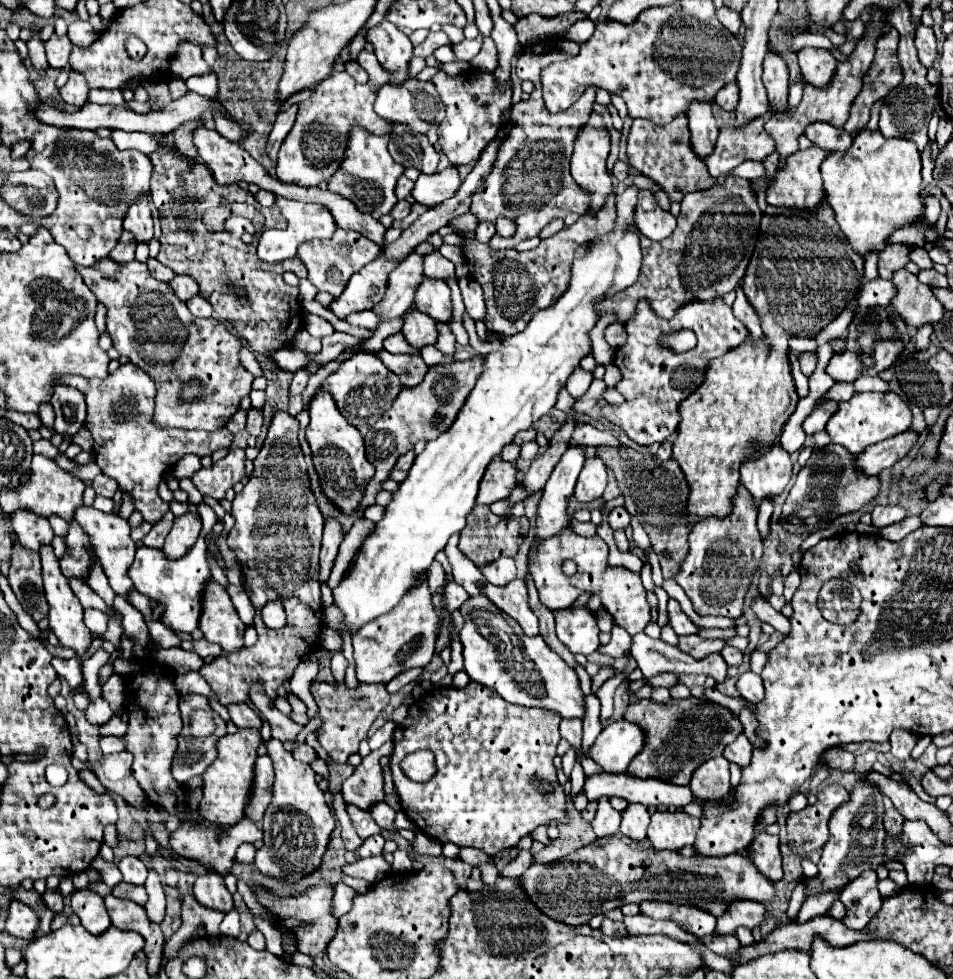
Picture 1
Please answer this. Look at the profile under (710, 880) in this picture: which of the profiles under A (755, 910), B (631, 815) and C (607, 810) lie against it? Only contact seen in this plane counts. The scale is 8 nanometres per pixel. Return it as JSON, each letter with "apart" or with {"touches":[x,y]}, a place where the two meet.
{"A":{"touches":[741,898]},"B":{"touches":[630,838]},"C":{"touches":[608,835]}}

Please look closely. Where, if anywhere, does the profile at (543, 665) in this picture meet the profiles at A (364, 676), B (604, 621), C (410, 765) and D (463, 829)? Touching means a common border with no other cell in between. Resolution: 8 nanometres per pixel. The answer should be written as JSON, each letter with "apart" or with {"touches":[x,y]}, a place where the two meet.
{"A":"apart","B":"apart","C":"apart","D":{"touches":[515,703]}}

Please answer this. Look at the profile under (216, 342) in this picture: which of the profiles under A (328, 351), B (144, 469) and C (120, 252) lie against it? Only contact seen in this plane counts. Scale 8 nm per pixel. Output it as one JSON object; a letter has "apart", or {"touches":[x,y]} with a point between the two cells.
{"A":"apart","B":{"touches":[154,406]},"C":{"touches":[119,263]}}

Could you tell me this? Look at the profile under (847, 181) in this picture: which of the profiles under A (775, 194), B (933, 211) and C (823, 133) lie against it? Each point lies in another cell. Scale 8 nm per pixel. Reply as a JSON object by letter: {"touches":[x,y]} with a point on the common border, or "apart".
{"A":{"touches":[821,177]},"B":{"touches":[924,207]},"C":{"touches":[842,151]}}

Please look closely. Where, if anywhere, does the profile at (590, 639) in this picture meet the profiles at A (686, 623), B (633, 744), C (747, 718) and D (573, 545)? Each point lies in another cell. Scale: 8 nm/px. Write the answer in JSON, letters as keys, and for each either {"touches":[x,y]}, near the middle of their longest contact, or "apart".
{"A":"apart","B":"apart","C":"apart","D":{"touches":[561,608]}}

